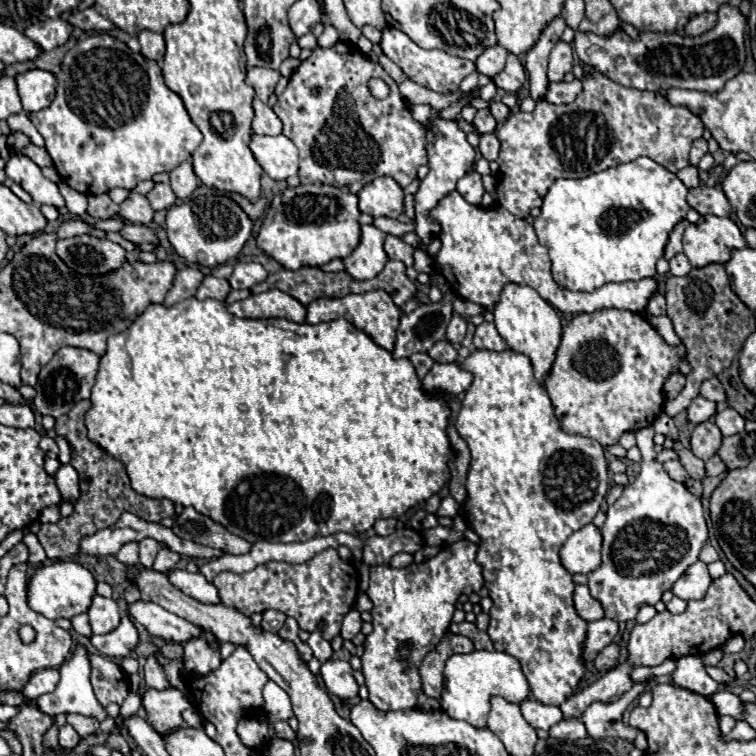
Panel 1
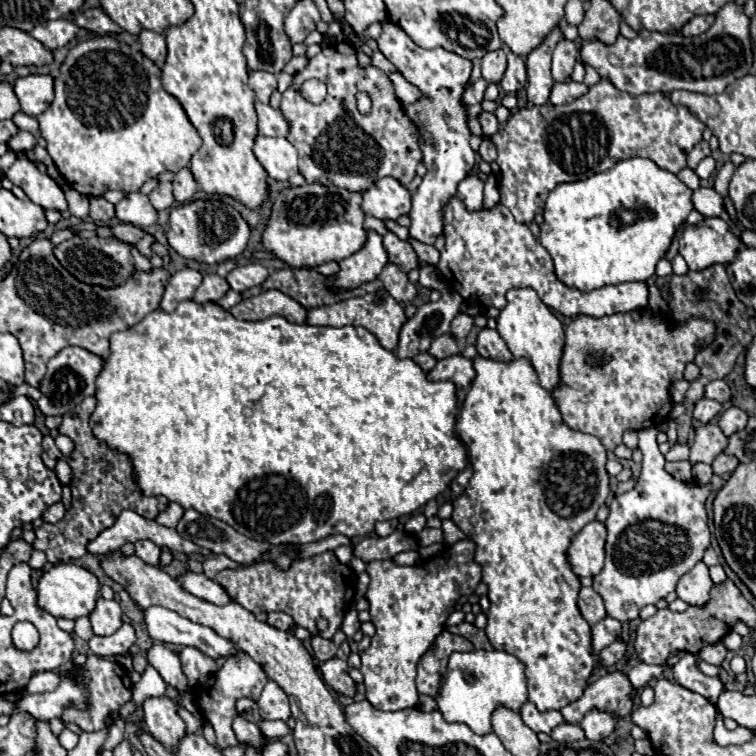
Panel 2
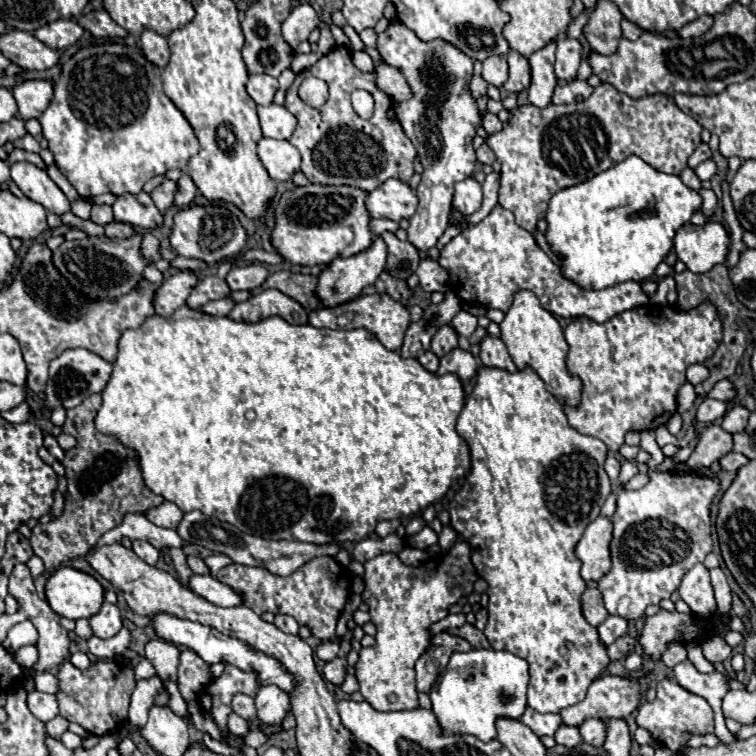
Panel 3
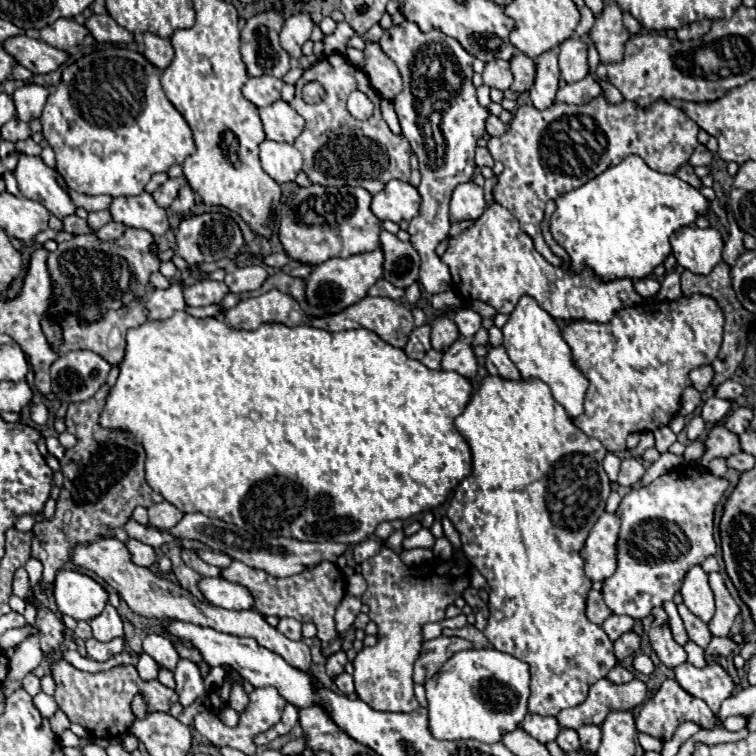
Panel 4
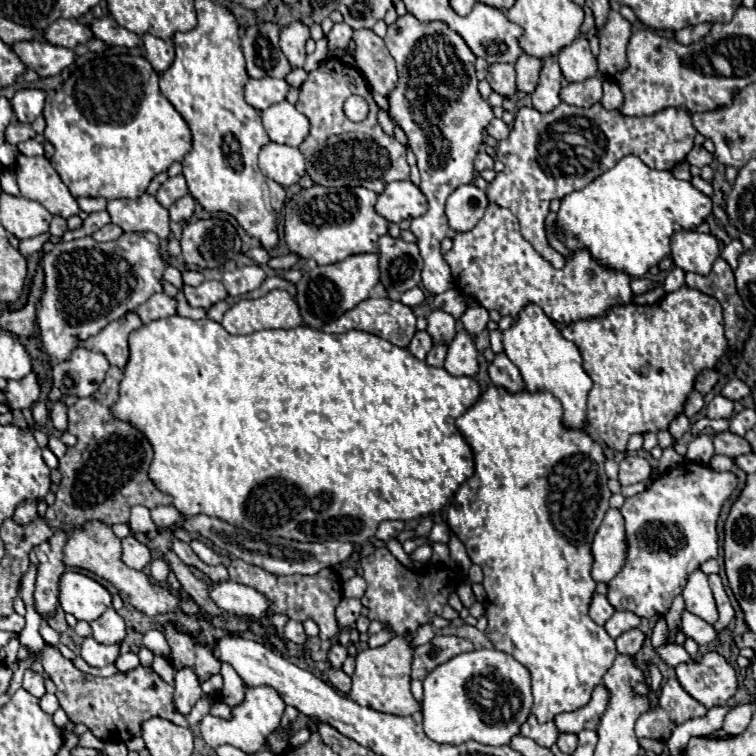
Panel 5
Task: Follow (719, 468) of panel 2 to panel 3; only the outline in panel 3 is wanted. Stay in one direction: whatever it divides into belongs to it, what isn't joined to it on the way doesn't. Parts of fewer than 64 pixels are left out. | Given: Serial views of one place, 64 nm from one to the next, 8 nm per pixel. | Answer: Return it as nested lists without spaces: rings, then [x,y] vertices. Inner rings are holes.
[[[730,452],[730,454],[722,456],[718,462],[720,462],[720,466],[722,466],[724,470],[738,470],[738,468],[742,468],[744,464],[748,464],[750,460],[748,460],[746,456],[740,456],[738,452]]]

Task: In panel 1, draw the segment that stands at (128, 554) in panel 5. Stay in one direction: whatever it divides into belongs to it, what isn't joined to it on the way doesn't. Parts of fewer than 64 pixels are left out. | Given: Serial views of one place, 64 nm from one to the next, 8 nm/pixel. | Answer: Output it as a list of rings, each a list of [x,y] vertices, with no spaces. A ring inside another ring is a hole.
[[[144,538],[138,546],[140,546],[140,564],[146,566],[146,568],[152,568],[152,564],[156,560],[156,554],[160,550],[160,544],[152,538]]]

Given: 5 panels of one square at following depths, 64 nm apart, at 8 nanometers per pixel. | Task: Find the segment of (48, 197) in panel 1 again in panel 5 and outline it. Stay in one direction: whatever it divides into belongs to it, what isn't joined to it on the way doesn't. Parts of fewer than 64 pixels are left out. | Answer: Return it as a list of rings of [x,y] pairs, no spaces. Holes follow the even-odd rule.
[[[20,154],[14,164],[14,172],[20,194],[28,200],[40,202],[50,214],[70,218],[80,212],[76,198],[70,194],[46,156],[30,158]]]

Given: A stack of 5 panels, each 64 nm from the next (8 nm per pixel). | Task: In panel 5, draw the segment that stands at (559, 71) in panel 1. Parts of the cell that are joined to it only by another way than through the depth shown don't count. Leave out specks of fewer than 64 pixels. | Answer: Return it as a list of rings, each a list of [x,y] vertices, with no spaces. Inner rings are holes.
[[[578,36],[568,48],[564,48],[558,54],[558,62],[568,82],[584,82],[586,78],[598,74],[596,58],[592,56],[590,44],[584,36]]]

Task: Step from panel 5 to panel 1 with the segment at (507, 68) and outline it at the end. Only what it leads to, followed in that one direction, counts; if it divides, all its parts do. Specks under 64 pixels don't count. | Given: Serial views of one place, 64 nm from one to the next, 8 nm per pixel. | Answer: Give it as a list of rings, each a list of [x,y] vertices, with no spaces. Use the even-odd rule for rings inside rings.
[[[502,46],[486,48],[486,50],[480,54],[480,58],[476,60],[476,68],[478,68],[480,74],[492,78],[492,76],[496,76],[496,74],[502,72],[502,68],[504,68],[504,64],[506,64],[506,56],[508,56],[508,52],[506,52],[506,48],[502,48]]]

